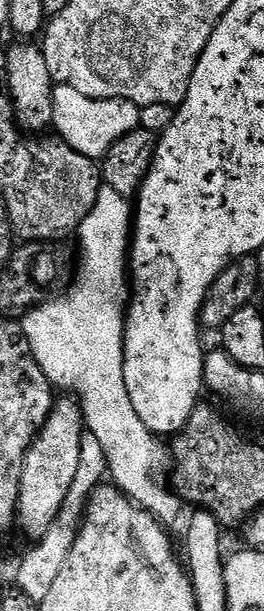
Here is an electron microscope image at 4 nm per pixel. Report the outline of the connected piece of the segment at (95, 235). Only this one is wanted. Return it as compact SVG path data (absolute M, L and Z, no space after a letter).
M100 186L99 196L93 209L80 225L79 272L75 275L75 284L64 295L56 294L37 307L31 308L22 316L23 332L31 346L37 365L51 382L52 388L73 393L79 407L83 410L83 421L89 430L101 441L101 448L107 458L109 479L137 507L148 511L154 519L164 525L170 525L179 515L181 500L170 486L159 483L155 474L168 470L169 453L151 430L137 417L133 401L129 401L129 389L125 389L125 369L123 368L123 325L129 302L129 244L133 230L133 207L121 193Z

